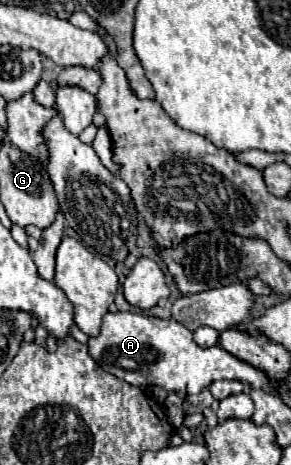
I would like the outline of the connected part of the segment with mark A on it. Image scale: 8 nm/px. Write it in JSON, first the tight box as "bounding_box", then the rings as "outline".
{"bounding_box":[87,312,275,394],"outline":[[[107,312],[103,316],[101,332],[87,342],[89,356],[109,374],[129,382],[131,386],[147,388],[161,386],[177,394],[199,394],[215,380],[239,380],[251,388],[261,388],[273,392],[275,384],[269,378],[249,366],[247,362],[237,360],[221,346],[201,348],[193,342],[191,330],[181,326],[177,320],[163,320],[133,312]]]}

